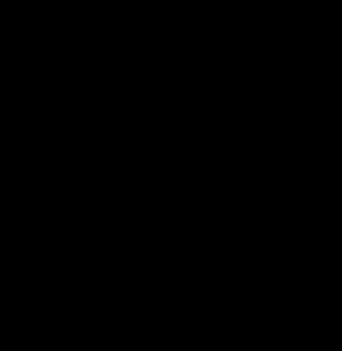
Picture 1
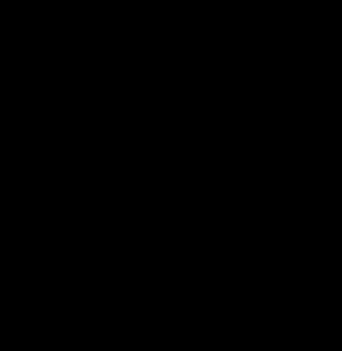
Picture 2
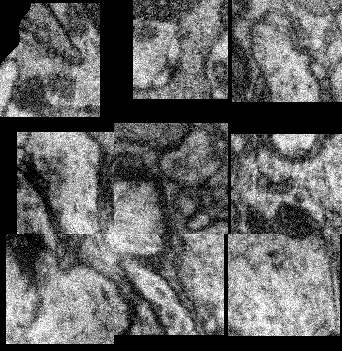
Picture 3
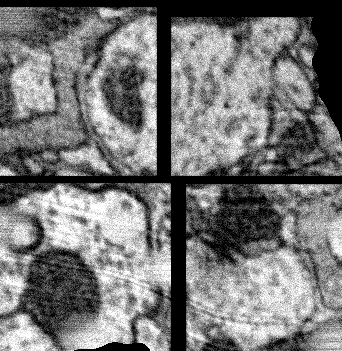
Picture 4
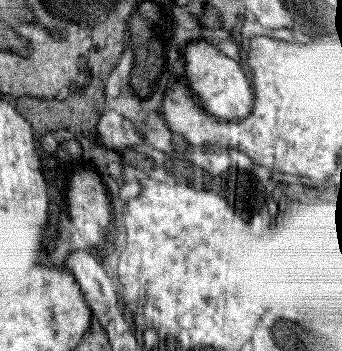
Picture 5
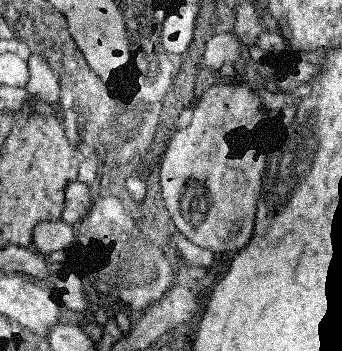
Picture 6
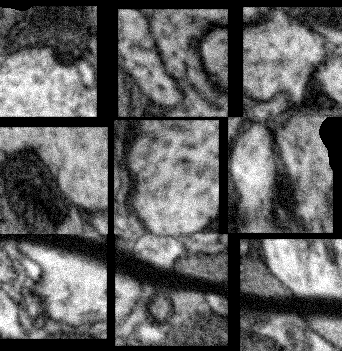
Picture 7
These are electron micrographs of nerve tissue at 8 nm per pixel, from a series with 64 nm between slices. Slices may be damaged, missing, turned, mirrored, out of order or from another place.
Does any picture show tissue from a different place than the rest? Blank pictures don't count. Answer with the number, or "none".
6

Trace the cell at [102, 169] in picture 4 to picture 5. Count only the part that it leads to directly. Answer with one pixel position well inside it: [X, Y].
[114, 133]

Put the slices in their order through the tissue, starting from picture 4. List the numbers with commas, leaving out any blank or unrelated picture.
4, 7, 3, 5

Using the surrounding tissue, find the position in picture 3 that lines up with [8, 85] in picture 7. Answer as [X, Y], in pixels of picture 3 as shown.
[300, 320]

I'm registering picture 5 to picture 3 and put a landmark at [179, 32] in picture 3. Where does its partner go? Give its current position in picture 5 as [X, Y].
[89, 41]

